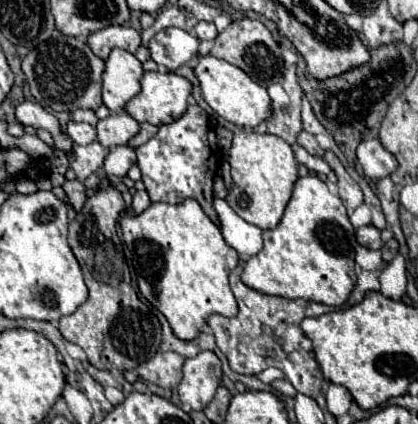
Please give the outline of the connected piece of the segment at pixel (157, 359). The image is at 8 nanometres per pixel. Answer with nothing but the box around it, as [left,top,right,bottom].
[137,352,183,388]

